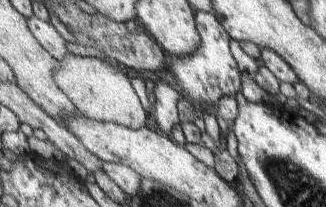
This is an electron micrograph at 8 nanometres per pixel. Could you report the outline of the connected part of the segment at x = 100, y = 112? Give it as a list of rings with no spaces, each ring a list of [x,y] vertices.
[[[69,55],[61,61],[61,69],[55,69],[55,81],[77,105],[81,114],[91,119],[134,130],[148,125],[151,112],[143,109],[143,103],[135,93],[131,79],[123,71],[119,71],[118,64],[112,60]]]

